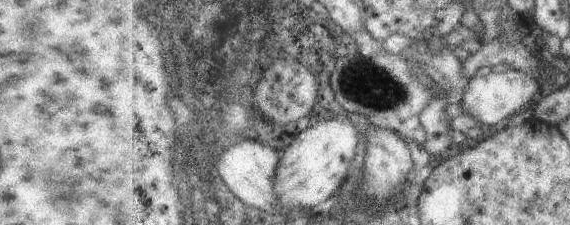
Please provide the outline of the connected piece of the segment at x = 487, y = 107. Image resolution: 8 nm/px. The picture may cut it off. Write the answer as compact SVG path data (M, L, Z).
M510 68L504 71L491 71L484 76L473 77L467 85L463 93L461 103L463 109L473 117L477 118L478 123L482 127L494 130L504 123L508 122L510 117L516 113L532 106L539 98L540 83L537 76Z

